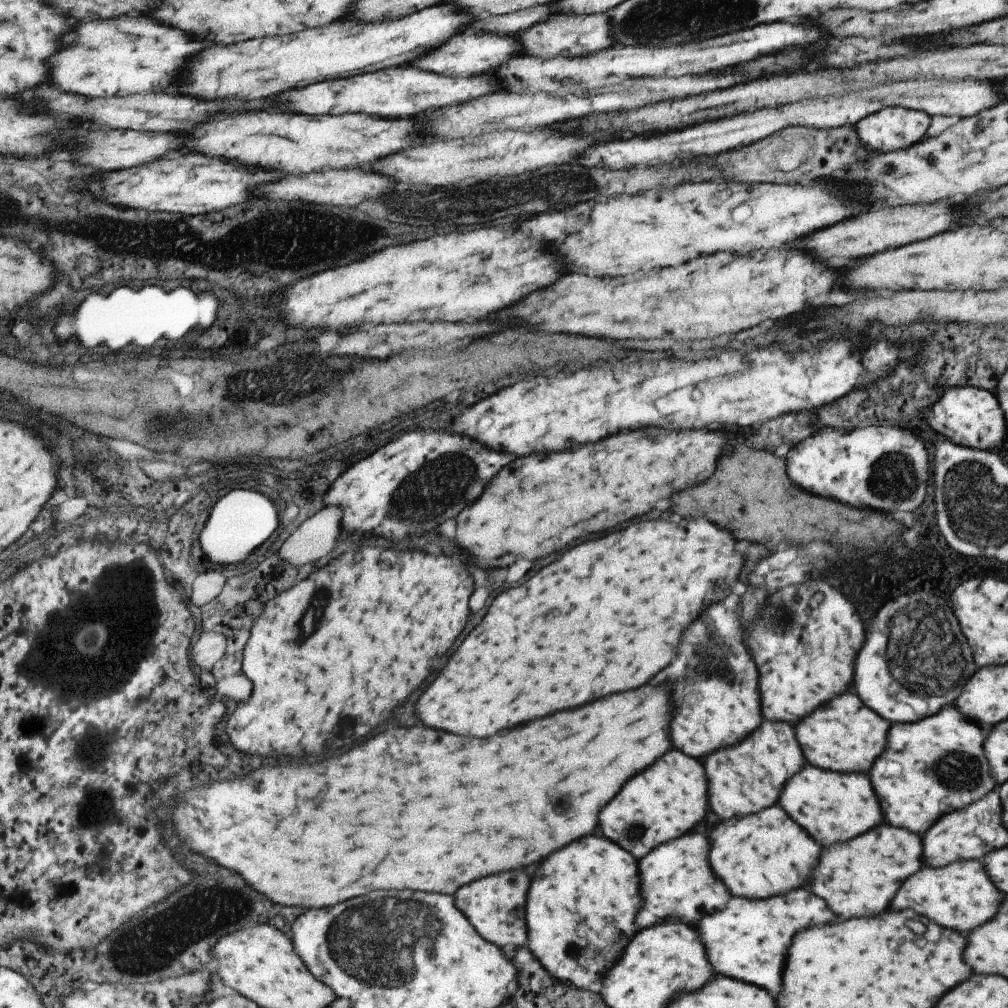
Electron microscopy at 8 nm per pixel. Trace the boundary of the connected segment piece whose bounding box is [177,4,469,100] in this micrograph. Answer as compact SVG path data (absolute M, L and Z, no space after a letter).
M431 6L421 12L415 12L411 16L405 16L401 20L383 20L377 24L329 24L323 28L311 28L303 30L299 34L289 36L271 36L267 40L249 40L235 46L215 46L207 48L199 60L191 62L191 68L183 72L179 78L179 90L183 94L195 96L195 98L207 98L207 100L257 100L257 98L269 98L275 94L283 94L287 90L305 88L309 84L317 84L329 78L351 78L361 72L373 72L377 68L389 68L389 66L401 66L405 62L411 62L425 50L441 44L443 40L451 38L459 32L461 24L469 22L465 16L461 16L453 6Z

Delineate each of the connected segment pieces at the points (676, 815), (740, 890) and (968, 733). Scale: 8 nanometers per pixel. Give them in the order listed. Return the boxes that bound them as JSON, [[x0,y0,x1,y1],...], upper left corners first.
[[599,750,707,860],[708,806,821,900],[869,704,995,836]]

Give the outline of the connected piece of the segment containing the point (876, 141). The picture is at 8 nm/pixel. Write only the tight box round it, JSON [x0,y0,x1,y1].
[854,108,930,152]

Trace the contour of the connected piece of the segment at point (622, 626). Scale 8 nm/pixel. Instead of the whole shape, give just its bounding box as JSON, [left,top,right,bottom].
[415,518,743,738]

